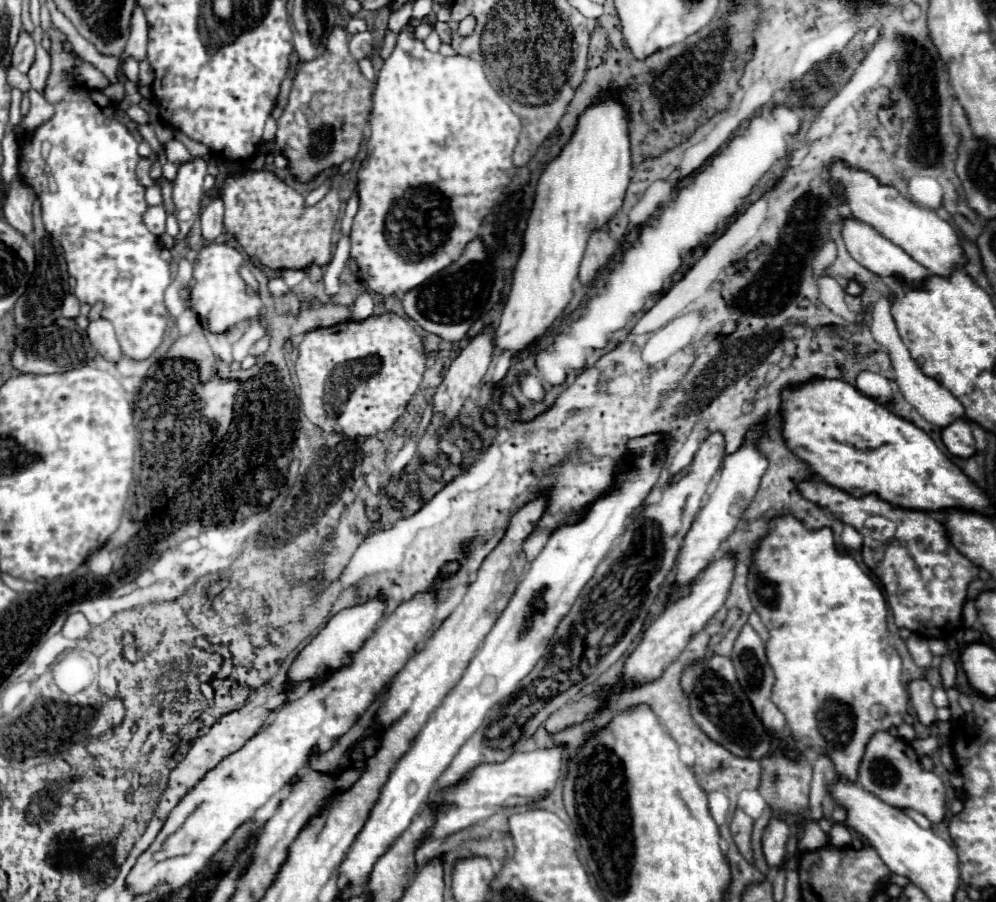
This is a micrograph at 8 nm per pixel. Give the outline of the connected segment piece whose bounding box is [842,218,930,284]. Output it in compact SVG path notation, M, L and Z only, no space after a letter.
M856 218L842 220L842 240L844 240L850 256L874 274L892 276L892 278L900 276L902 280L908 280L908 284L920 284L920 280L924 280L924 276L930 276L930 272L924 266L920 266L916 260L912 260L900 246L892 244L888 238L880 236L870 224L864 224Z

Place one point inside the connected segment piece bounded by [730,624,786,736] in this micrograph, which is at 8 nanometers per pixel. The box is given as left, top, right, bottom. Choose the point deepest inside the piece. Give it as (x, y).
(754, 672)

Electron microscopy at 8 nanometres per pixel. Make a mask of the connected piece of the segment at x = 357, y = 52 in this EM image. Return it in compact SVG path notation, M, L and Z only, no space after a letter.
M370 32L354 34L352 40L350 40L350 52L356 60L370 56L370 52L372 52L372 34Z

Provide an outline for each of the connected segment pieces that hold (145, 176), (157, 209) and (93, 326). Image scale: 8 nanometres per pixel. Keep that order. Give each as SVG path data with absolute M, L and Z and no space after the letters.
M142 158L142 160L138 162L136 176L138 176L138 180L140 180L140 184L142 184L144 188L148 188L148 186L154 184L152 178L150 178L150 162L148 162L148 158Z
M152 206L152 208L148 208L144 212L142 220L144 220L144 226L152 234L156 234L156 236L164 234L164 224L166 224L166 210L164 210L164 206Z
M104 318L92 320L88 324L86 332L88 332L88 338L92 340L92 346L96 348L96 352L100 356L104 356L106 360L116 362L122 356L122 350L120 350L120 344L116 340L116 334L114 334L110 320L104 320Z

